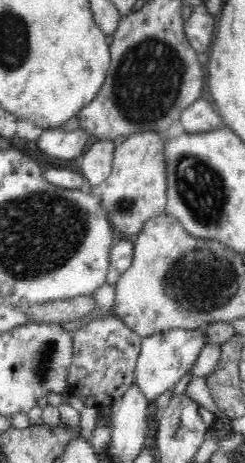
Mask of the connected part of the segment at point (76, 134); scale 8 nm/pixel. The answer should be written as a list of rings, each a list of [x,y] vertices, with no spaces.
[[[82,127],[72,131],[54,128],[46,130],[36,140],[33,147],[36,151],[52,157],[52,159],[75,159],[86,149],[89,133]]]

